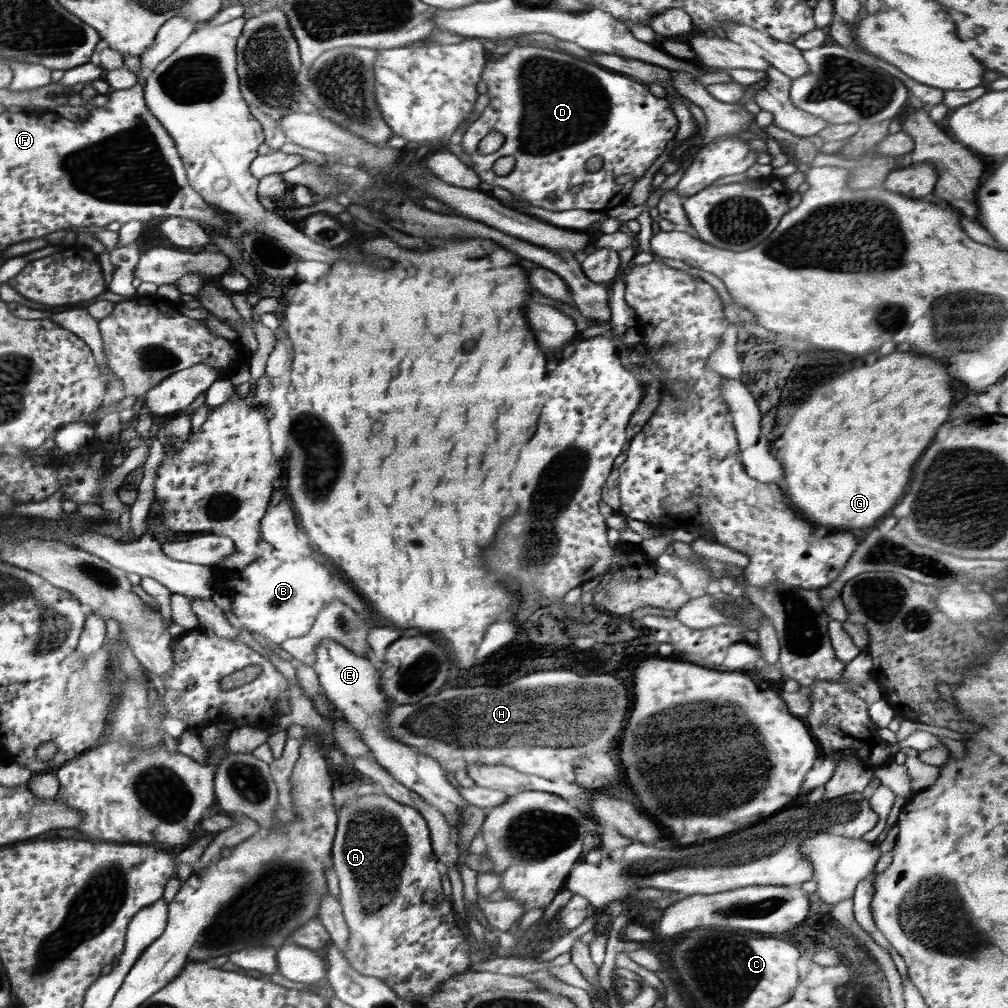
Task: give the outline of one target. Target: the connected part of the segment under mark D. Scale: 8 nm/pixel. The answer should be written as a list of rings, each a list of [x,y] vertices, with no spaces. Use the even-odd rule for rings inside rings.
[[[529,45],[520,46],[520,48],[516,46],[506,56],[502,56],[502,60],[496,60],[496,62],[488,60],[481,80],[488,85],[486,94],[490,97],[490,103],[480,117],[463,132],[462,143],[460,143],[474,164],[472,169],[480,174],[484,182],[506,188],[518,194],[520,198],[528,200],[530,204],[552,210],[552,212],[562,212],[572,208],[602,212],[602,208],[610,210],[622,204],[622,198],[628,198],[634,184],[664,152],[666,144],[675,138],[678,130],[678,121],[672,114],[669,99],[668,97],[656,98],[660,96],[656,94],[658,90],[652,90],[650,94],[646,86],[624,78],[624,74],[608,72],[596,64],[588,64],[582,58],[566,52]],[[490,130],[503,134],[504,142],[496,152],[479,154],[478,144]],[[502,156],[514,156],[515,165],[512,174],[498,176],[492,171],[494,162]],[[592,156],[601,156],[603,160],[601,169],[596,173],[590,173],[586,169],[586,162]],[[622,174],[632,174],[634,177],[625,184],[618,184],[616,178]],[[580,184],[585,188],[578,194],[572,194],[570,188]],[[550,192],[556,194],[554,200],[548,200]]]

